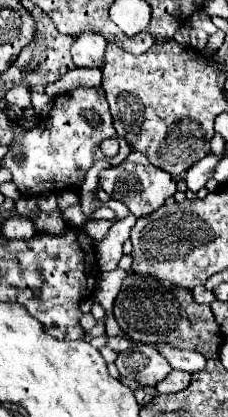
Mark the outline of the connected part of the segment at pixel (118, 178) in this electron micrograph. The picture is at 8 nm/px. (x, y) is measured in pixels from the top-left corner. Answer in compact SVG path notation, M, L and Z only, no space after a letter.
M123 161L117 167L111 169L103 169L99 171L99 187L113 199L119 199L121 203L125 203L129 207L131 213L135 213L137 217L149 215L151 211L159 209L165 199L173 197L177 187L173 183L173 177L157 167L143 167L143 169L129 169L129 161Z

